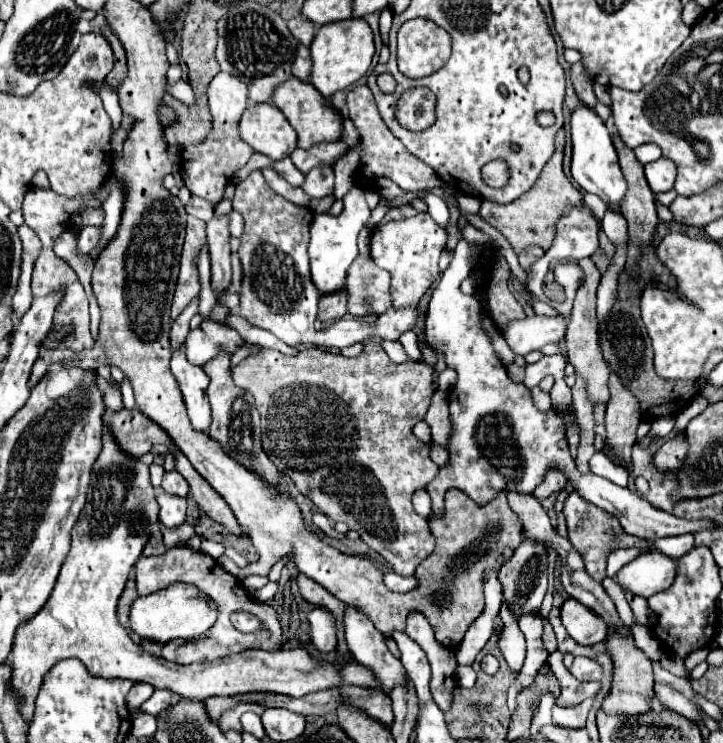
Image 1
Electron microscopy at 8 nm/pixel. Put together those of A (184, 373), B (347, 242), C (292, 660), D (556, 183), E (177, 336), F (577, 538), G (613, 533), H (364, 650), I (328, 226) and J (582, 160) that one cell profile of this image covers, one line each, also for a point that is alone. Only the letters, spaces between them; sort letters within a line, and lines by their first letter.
A
B I
C
D
E
F G
H
J

